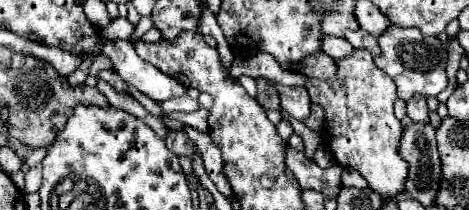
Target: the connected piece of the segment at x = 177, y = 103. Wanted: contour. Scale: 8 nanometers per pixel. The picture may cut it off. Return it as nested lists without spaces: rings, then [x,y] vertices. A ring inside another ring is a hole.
[[[190,96],[171,98],[164,102],[156,102],[156,104],[167,113],[173,111],[189,113],[199,109],[198,101]]]

